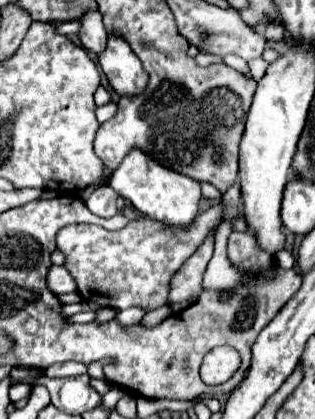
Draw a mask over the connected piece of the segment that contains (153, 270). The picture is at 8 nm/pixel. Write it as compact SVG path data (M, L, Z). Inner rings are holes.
M212 205L208 211L196 217L194 225L188 225L186 229L166 229L166 225L158 225L156 221L142 217L138 221L130 221L126 227L118 231L106 231L98 225L70 225L64 227L58 233L58 249L66 255L66 269L72 273L72 277L78 283L78 293L86 301L98 301L102 307L114 307L114 309L128 309L132 305L140 305L148 311L158 309L166 303L168 291L170 291L170 279L180 271L180 267L186 263L186 259L204 243L204 239L218 229L218 225L224 219L224 205Z

